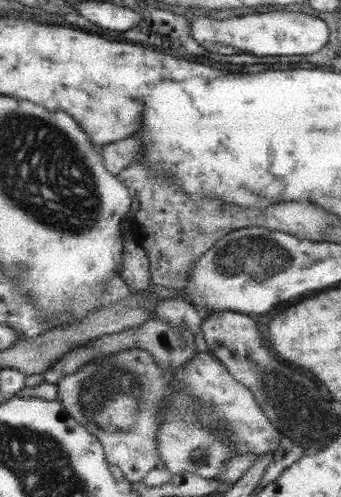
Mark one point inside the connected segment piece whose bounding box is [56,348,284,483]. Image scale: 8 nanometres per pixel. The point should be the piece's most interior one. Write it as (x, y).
(120, 398)

